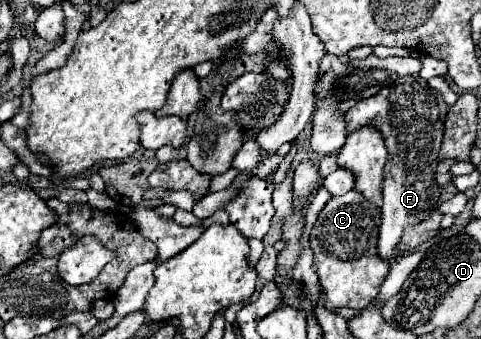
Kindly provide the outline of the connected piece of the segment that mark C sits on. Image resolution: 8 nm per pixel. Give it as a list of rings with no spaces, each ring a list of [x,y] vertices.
[[[356,190],[342,198],[330,198],[322,208],[310,232],[310,248],[314,250],[314,270],[320,278],[320,288],[326,292],[326,308],[354,308],[364,310],[386,280],[390,262],[378,256],[378,228],[380,210],[362,198]]]

